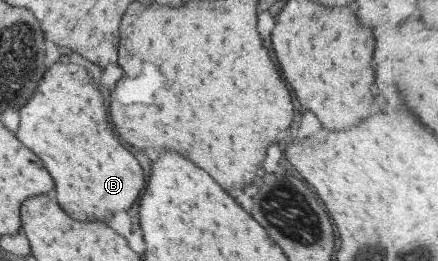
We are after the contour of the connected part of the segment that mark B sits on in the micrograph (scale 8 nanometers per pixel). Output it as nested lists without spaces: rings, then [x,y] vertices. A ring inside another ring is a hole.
[[[66,55],[60,57],[44,77],[40,79],[34,95],[26,101],[26,105],[18,111],[20,125],[16,131],[16,139],[30,149],[46,167],[54,181],[54,199],[56,203],[76,221],[86,219],[106,219],[106,213],[126,211],[136,199],[138,191],[144,187],[144,175],[138,161],[116,141],[110,123],[106,127],[106,113],[100,93],[86,83],[86,71],[68,61]]]

